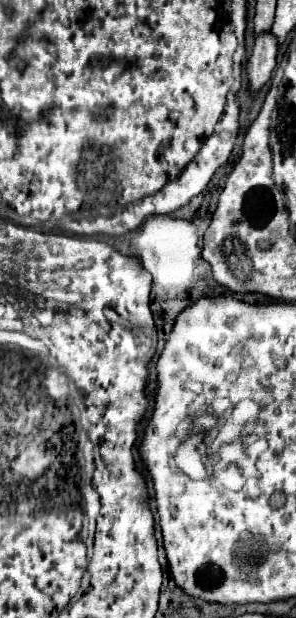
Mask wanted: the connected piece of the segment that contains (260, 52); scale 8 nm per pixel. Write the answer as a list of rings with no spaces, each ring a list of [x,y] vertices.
[[[261,32],[255,40],[253,54],[247,62],[253,90],[259,90],[271,78],[271,72],[275,68],[275,58],[277,58],[277,36],[273,32]]]

